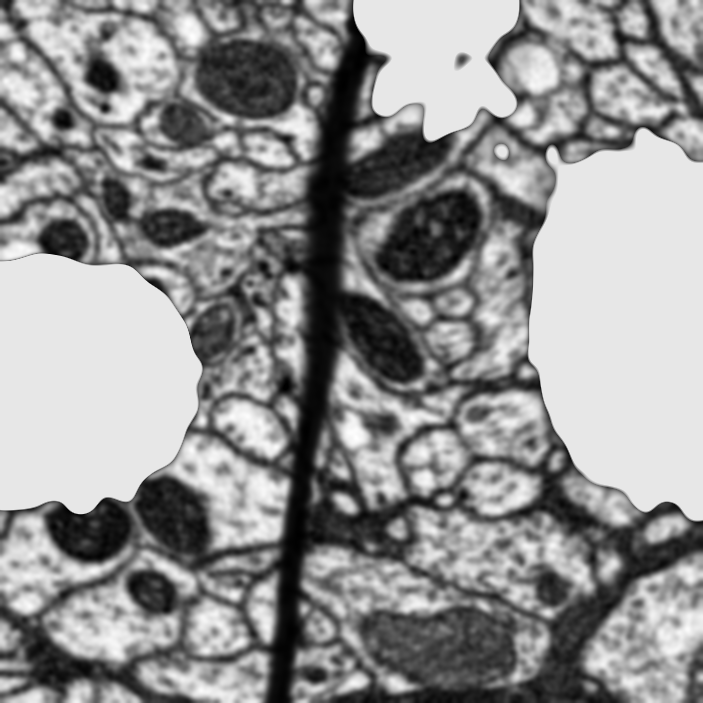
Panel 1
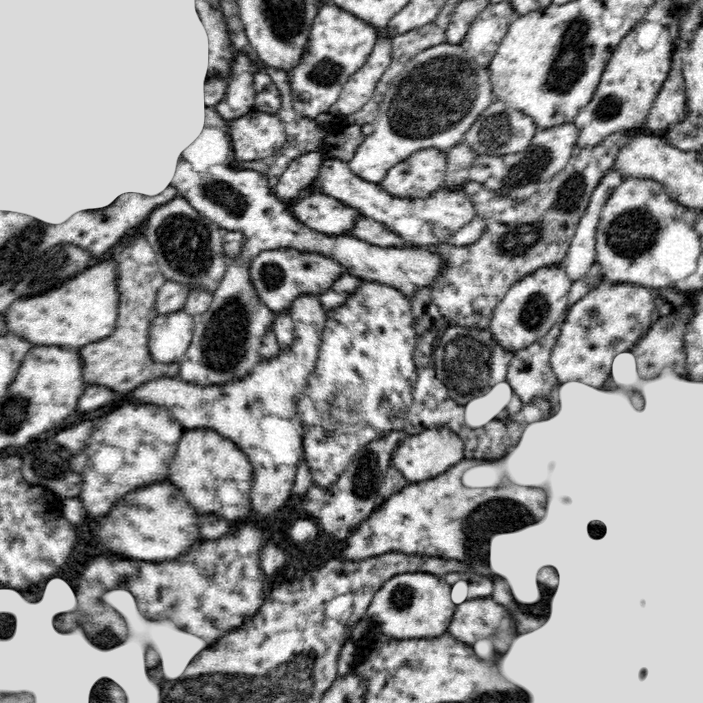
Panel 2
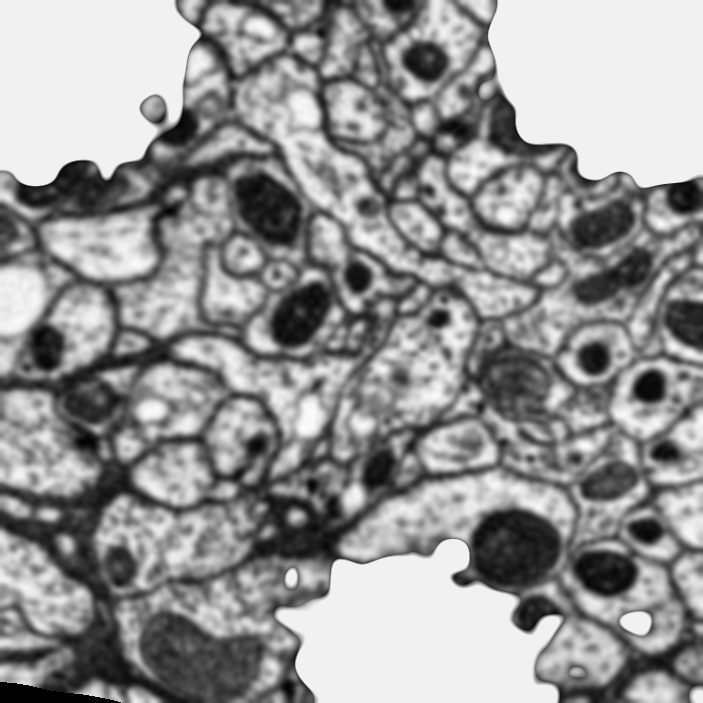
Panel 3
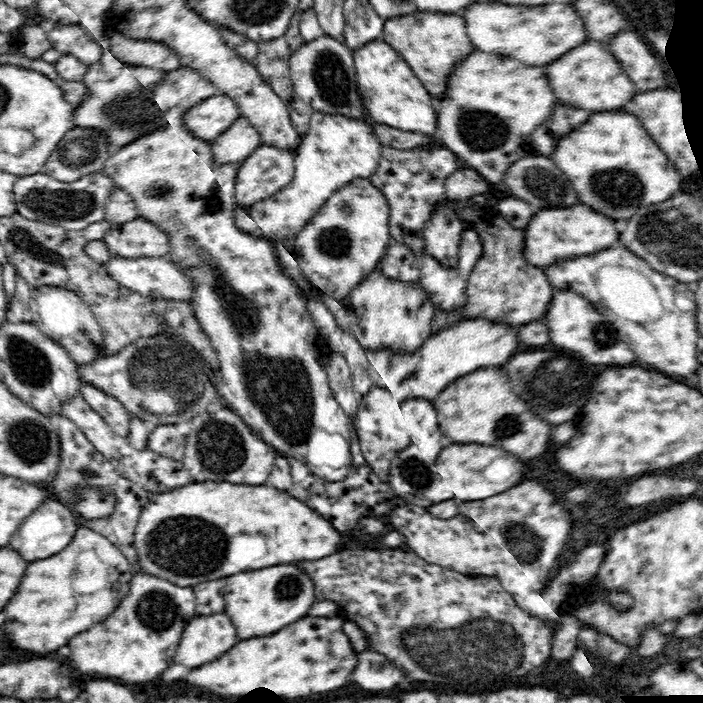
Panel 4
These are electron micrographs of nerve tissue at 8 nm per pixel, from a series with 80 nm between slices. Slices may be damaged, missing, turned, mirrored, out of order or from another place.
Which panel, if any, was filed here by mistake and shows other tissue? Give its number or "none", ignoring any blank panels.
none

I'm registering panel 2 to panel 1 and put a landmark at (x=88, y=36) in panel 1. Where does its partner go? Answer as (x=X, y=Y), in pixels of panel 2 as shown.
(x=575, y=31)

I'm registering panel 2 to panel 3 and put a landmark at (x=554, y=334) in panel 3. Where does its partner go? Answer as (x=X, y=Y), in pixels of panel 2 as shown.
(x=492, y=295)

